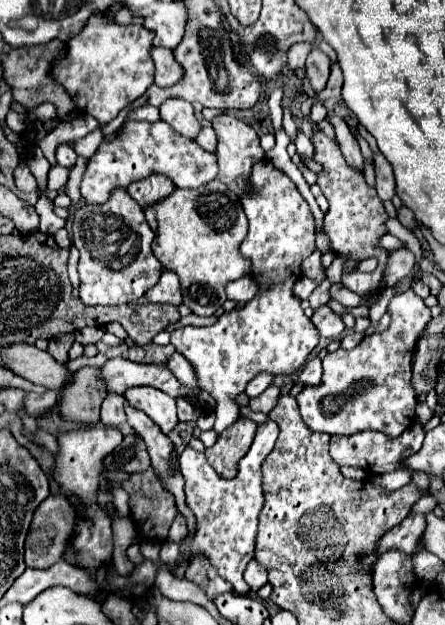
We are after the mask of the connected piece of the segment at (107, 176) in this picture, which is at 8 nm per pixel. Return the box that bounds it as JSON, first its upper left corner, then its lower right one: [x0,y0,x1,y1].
[81,121,217,203]

